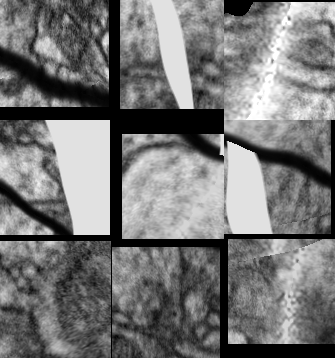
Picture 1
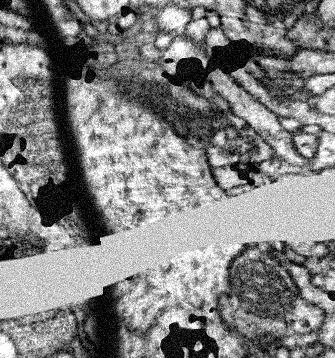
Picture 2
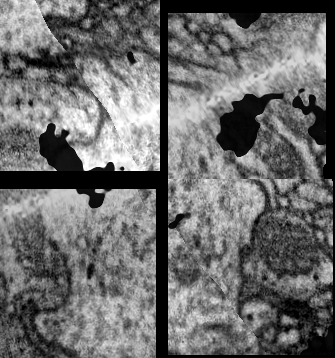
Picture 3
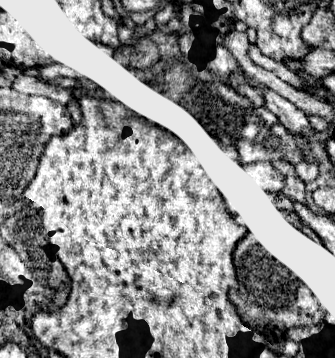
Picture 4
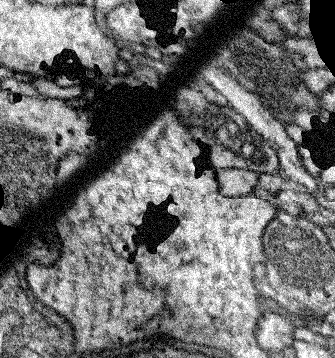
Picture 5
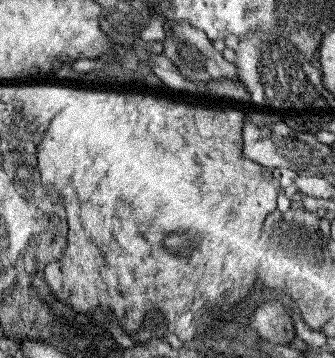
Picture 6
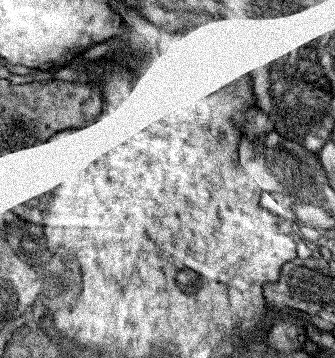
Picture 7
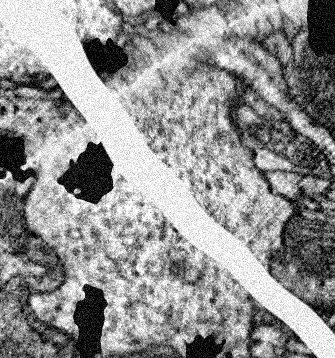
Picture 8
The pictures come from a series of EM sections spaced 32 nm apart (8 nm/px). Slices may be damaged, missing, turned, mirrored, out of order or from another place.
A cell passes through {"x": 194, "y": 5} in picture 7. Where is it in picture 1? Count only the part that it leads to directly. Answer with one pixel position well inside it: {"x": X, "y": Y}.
{"x": 315, "y": 45}

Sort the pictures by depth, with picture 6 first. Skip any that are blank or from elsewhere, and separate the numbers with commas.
6, 7, 1, 3, 8, 5, 2, 4

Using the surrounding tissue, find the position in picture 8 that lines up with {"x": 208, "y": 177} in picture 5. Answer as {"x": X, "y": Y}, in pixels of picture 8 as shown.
{"x": 255, "y": 177}

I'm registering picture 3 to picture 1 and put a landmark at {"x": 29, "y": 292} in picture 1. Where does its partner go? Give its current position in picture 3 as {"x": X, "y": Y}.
{"x": 221, "y": 53}

